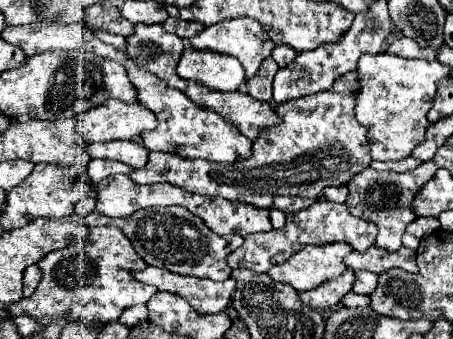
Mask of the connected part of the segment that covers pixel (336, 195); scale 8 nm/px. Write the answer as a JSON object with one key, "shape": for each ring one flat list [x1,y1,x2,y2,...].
{"shape":[[328,187,328,189,324,189,324,197,330,201,336,201,336,203,344,203,348,197,348,189,346,187]]}

